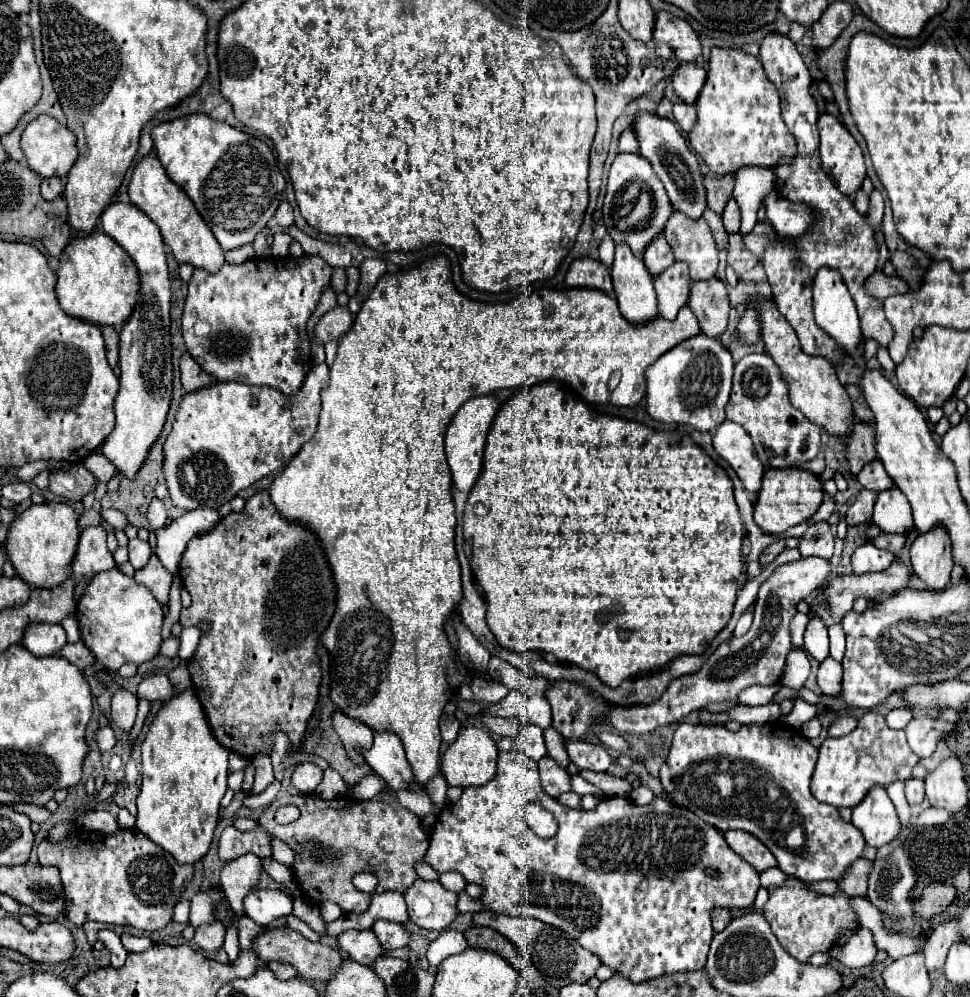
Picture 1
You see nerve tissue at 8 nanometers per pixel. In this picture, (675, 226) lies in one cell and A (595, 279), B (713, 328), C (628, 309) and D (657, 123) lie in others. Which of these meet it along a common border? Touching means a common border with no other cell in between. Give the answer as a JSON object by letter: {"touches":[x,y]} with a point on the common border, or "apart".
{"A":"apart","B":{"touches":[704,280]},"C":"apart","D":{"touches":[687,216]}}

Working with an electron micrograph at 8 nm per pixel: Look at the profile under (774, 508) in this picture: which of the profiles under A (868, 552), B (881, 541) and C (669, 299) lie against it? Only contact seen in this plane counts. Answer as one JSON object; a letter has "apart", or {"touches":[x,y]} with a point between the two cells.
{"A":"apart","B":"apart","C":"apart"}

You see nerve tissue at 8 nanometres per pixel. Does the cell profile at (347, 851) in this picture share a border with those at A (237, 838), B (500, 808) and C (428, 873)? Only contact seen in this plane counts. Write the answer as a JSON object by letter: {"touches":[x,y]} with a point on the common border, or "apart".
{"A":{"touches":[266,830]},"B":{"touches":[428,848]},"C":{"touches":[414,867]}}

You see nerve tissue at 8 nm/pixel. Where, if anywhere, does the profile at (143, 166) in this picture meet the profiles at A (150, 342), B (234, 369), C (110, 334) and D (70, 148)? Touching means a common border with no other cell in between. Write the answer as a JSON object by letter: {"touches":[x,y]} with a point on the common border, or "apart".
{"A":{"touches":[152,220]},"B":{"touches":[208,271]},"C":"apart","D":"apart"}

